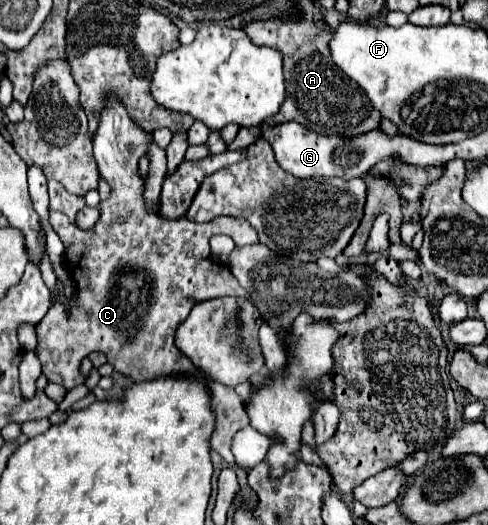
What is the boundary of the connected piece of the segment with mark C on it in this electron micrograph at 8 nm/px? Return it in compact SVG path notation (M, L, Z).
M109 92L105 106L101 110L97 132L93 134L93 156L99 166L99 174L107 176L107 182L111 186L111 196L99 204L101 216L97 224L83 234L75 234L75 226L69 224L69 218L65 214L51 212L51 224L65 244L65 256L67 256L65 266L75 282L79 306L71 304L71 316L65 316L65 308L61 304L55 304L45 314L45 318L35 326L37 332L35 354L43 364L43 374L47 376L47 380L61 384L65 390L71 390L85 382L85 376L81 374L79 368L81 360L87 358L91 352L103 352L109 364L115 368L115 372L133 378L133 382L147 382L159 376L191 374L195 366L175 346L177 326L189 316L191 308L197 302L223 298L223 296L249 298L249 294L237 284L231 272L227 272L227 266L211 258L209 238L213 234L227 234L235 240L237 246L245 246L259 242L257 230L247 220L241 218L219 216L213 222L199 224L187 218L167 220L159 212L147 210L143 202L143 180L137 176L137 162L145 154L149 140L151 134L137 128L133 120L127 116L127 110L121 104L121 100L117 100L117 96Z

